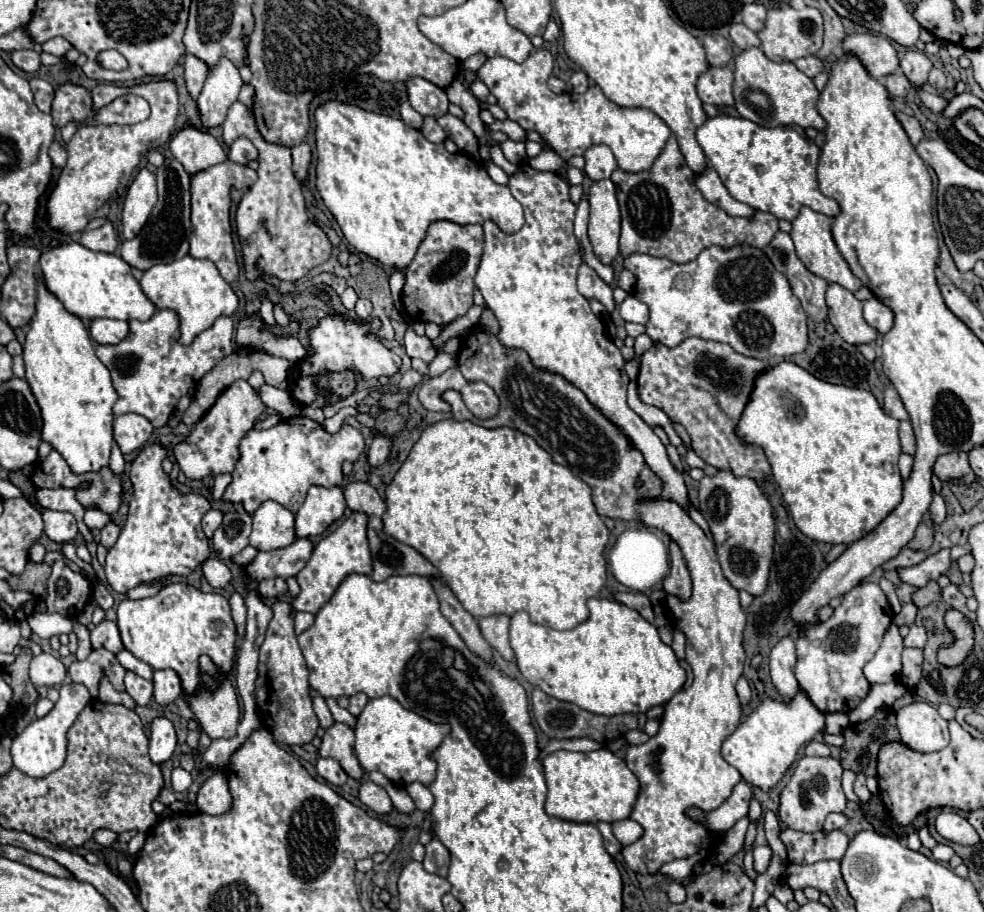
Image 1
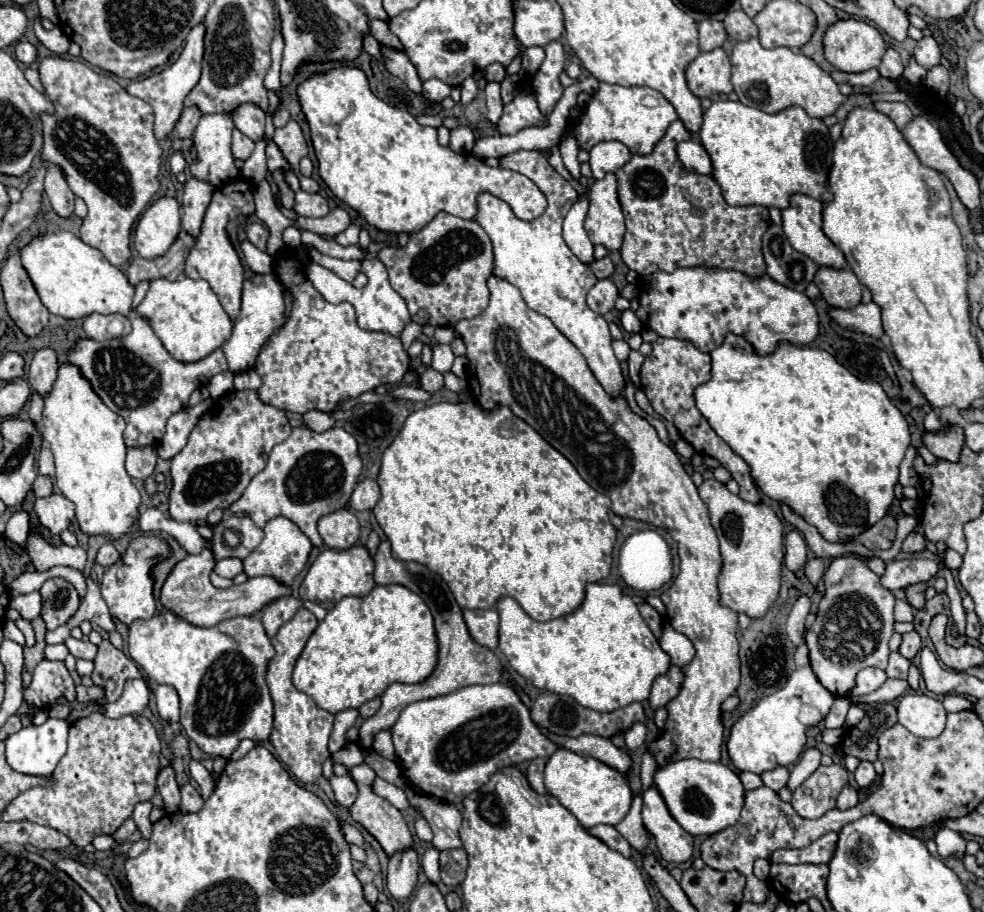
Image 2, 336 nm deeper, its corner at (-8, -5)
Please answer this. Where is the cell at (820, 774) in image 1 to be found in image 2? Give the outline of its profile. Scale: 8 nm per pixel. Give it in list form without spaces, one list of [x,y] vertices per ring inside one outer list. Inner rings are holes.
[[[832,764],[820,766],[792,794],[792,806],[802,818],[820,818],[836,806],[836,798],[848,782],[848,770]]]

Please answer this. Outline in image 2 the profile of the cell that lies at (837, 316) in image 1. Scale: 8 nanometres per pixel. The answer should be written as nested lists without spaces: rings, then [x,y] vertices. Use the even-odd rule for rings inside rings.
[[[820,266],[814,284],[820,288],[822,298],[834,308],[852,308],[860,304],[862,284],[848,266],[840,270]]]

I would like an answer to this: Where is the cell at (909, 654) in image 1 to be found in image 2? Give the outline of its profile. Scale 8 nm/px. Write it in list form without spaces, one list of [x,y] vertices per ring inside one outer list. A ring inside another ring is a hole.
[[[890,652],[890,660],[888,660],[888,668],[886,668],[888,678],[906,678],[908,668],[910,668],[908,658],[904,658],[900,652]]]

